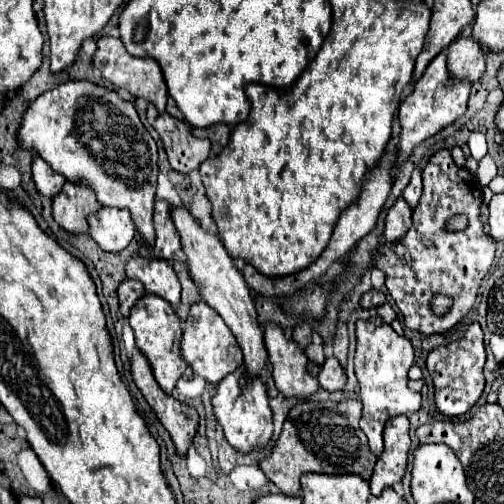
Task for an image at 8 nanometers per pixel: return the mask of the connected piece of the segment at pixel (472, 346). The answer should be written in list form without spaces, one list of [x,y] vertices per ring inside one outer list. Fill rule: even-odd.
[[[478,322],[470,324],[464,336],[450,342],[448,346],[438,346],[428,354],[426,368],[434,380],[434,402],[438,412],[444,416],[460,416],[466,414],[484,390],[484,368],[486,352],[484,352],[484,336]]]

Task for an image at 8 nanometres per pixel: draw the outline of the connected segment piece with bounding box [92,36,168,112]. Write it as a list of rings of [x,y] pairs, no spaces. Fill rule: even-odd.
[[[102,36],[98,40],[98,48],[92,56],[92,64],[94,68],[98,68],[102,72],[102,76],[112,82],[116,88],[124,88],[128,90],[132,96],[142,96],[148,102],[152,102],[156,106],[158,112],[164,112],[166,108],[166,98],[168,98],[168,90],[166,90],[166,82],[162,78],[162,70],[160,66],[154,62],[154,58],[136,58],[132,54],[126,52],[124,44],[120,38],[110,38],[110,36]]]

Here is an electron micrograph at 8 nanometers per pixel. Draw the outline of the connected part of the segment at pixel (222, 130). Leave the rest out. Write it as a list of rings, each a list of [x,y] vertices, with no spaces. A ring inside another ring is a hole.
[[[210,126],[210,128],[192,128],[192,134],[198,138],[208,138],[212,142],[212,152],[220,154],[220,150],[228,144],[230,126]]]

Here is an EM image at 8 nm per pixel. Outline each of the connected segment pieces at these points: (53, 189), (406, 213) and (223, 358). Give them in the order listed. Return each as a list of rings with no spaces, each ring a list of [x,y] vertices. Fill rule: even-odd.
[[[36,156],[32,162],[32,178],[36,182],[38,192],[42,196],[48,196],[48,198],[54,198],[66,180],[62,174],[54,172],[40,156]]]
[[[400,196],[386,214],[386,228],[384,228],[386,240],[392,240],[392,242],[400,240],[402,234],[410,230],[410,224],[412,224],[412,208],[404,200],[404,196]]]
[[[204,300],[192,304],[188,312],[188,318],[184,322],[182,342],[180,342],[180,356],[194,370],[194,374],[202,376],[210,384],[218,384],[226,374],[230,374],[242,364],[242,350],[238,342],[234,340],[232,332],[228,332],[228,326],[220,318],[220,314],[216,314],[216,310],[212,310]],[[224,368],[228,372],[224,372]]]

